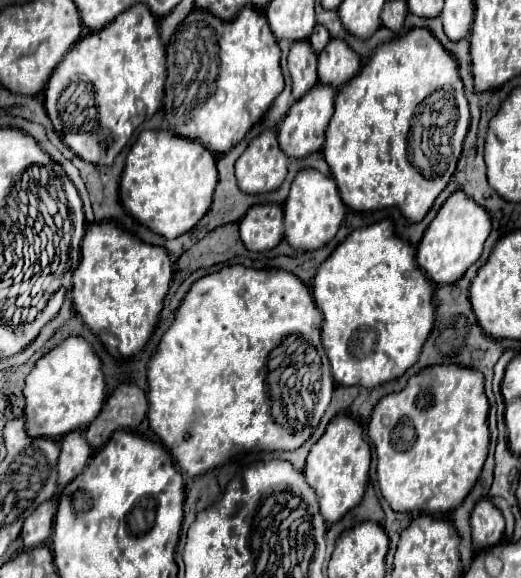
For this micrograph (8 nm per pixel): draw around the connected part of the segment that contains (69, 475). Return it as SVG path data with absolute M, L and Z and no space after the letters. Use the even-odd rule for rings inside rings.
M70 432L62 438L62 450L58 458L58 486L66 486L74 480L90 460L90 446L82 432Z

